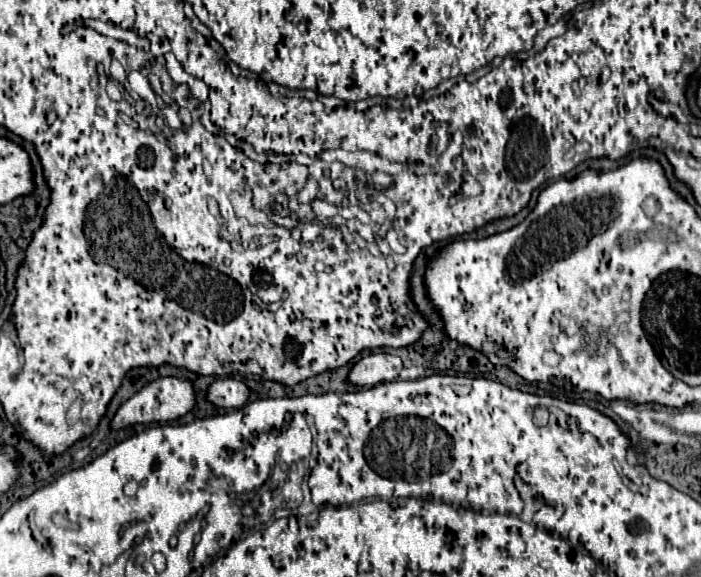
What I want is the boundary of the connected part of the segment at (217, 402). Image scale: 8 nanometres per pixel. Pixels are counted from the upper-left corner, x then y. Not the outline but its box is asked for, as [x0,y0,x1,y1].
[206,378,248,408]

